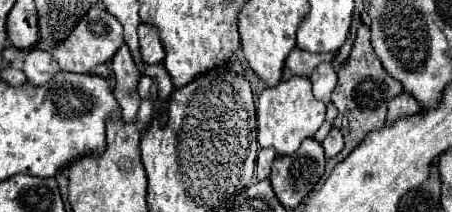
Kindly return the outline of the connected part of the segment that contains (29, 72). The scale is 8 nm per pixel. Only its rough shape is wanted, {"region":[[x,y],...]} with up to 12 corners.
{"region":[[32,49],[22,63],[28,83],[44,85],[58,71],[48,51]]}

